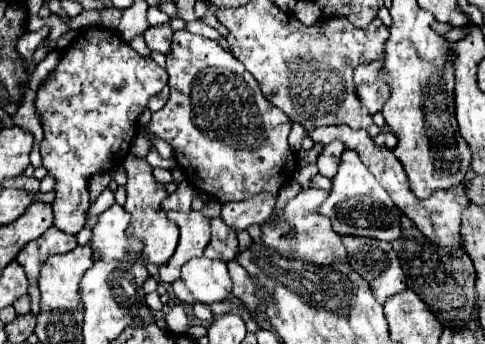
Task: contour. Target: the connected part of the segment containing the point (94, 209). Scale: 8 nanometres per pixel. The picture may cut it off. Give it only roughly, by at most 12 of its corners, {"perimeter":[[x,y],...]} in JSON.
{"perimeter":[[111,190],[101,192],[95,202],[91,202],[85,218],[99,216],[111,204],[115,196]]}

